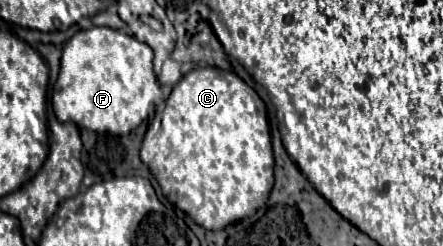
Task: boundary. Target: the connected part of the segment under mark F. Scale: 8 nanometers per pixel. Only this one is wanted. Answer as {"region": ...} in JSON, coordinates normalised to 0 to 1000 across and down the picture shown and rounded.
{"region":[[[210,110],[169,134],[151,167],[138,224],[138,289],[120,354],[120,451],[138,500],[160,492],[174,516],[192,516],[214,541],[291,549],[318,492],[345,472],[363,402],[363,354],[345,297],[345,207],[300,142],[282,142],[251,110]]]}

